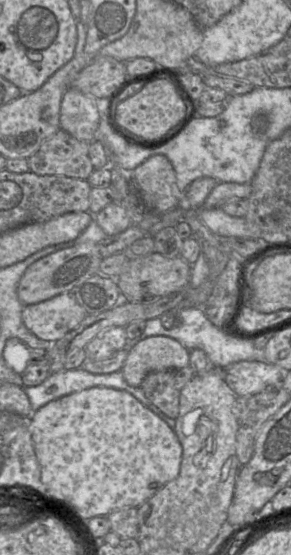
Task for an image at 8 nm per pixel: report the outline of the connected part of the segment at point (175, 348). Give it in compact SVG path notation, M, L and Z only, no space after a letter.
M150 336L130 349L120 371L130 386L138 387L149 373L187 367L189 359L190 351L177 340Z

